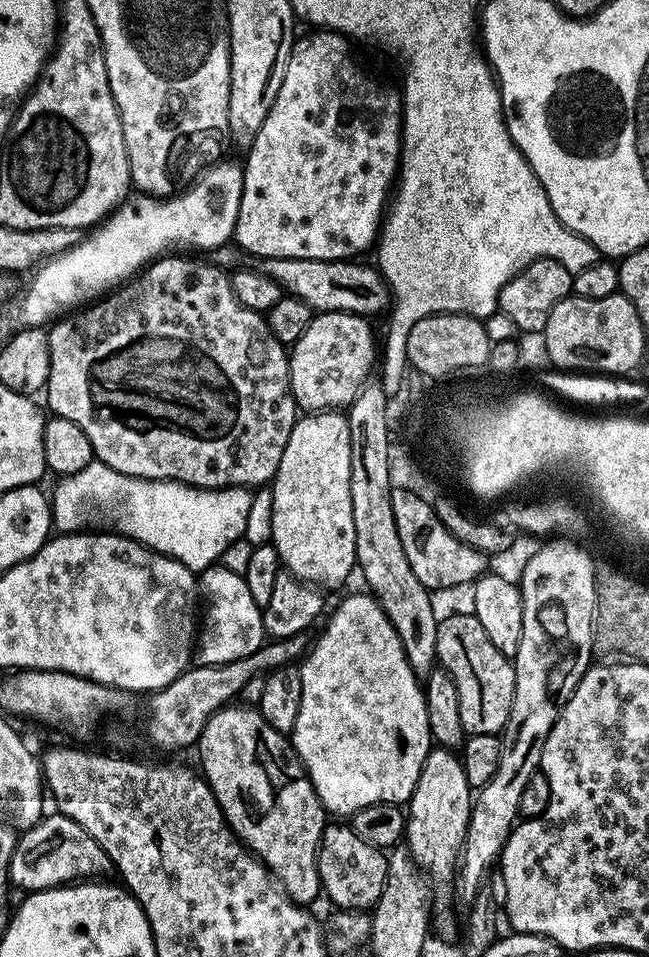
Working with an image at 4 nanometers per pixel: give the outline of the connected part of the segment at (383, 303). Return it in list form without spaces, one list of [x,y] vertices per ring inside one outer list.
[[[266,256],[255,261],[254,267],[257,272],[266,274],[278,282],[278,286],[290,296],[302,298],[317,313],[322,312],[352,312],[356,316],[373,318],[379,312],[387,313],[390,308],[390,293],[388,284],[383,275],[375,267],[368,264],[356,264],[355,259],[347,260],[303,260],[302,258],[274,258]]]

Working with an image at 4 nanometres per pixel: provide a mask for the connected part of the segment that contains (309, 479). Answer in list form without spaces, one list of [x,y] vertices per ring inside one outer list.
[[[343,411],[313,412],[299,417],[290,430],[290,442],[282,450],[276,477],[270,481],[272,489],[272,539],[280,555],[281,565],[299,580],[321,589],[336,588],[348,580],[357,567],[354,542],[354,510],[350,510],[350,426]]]

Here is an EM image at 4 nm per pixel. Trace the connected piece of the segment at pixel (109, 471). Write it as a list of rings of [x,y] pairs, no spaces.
[[[93,458],[89,464],[82,470],[78,470],[78,474],[73,476],[65,476],[55,481],[56,489],[50,492],[50,503],[52,506],[52,523],[55,531],[60,534],[72,534],[80,528],[83,524],[98,523],[101,520],[105,524],[105,529],[115,530],[119,535],[127,536],[130,540],[137,540],[139,544],[144,545],[145,548],[151,548],[154,552],[161,552],[163,556],[170,556],[173,560],[177,560],[179,564],[184,564],[192,573],[199,574],[206,568],[211,568],[217,563],[216,560],[224,551],[227,550],[228,544],[232,544],[237,539],[238,541],[243,537],[246,530],[246,514],[250,514],[250,502],[252,501],[252,492],[246,488],[191,488],[189,484],[180,484],[176,480],[142,480],[138,476],[127,476],[118,470],[114,470],[110,466],[103,464],[101,460]]]

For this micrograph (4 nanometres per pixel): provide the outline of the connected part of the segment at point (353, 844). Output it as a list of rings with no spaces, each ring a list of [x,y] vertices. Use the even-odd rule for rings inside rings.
[[[332,823],[325,827],[320,836],[320,855],[316,858],[323,895],[329,896],[337,909],[371,909],[382,894],[382,886],[386,882],[388,862],[385,853],[362,842],[362,838],[358,838],[358,834],[354,834],[347,823]]]

